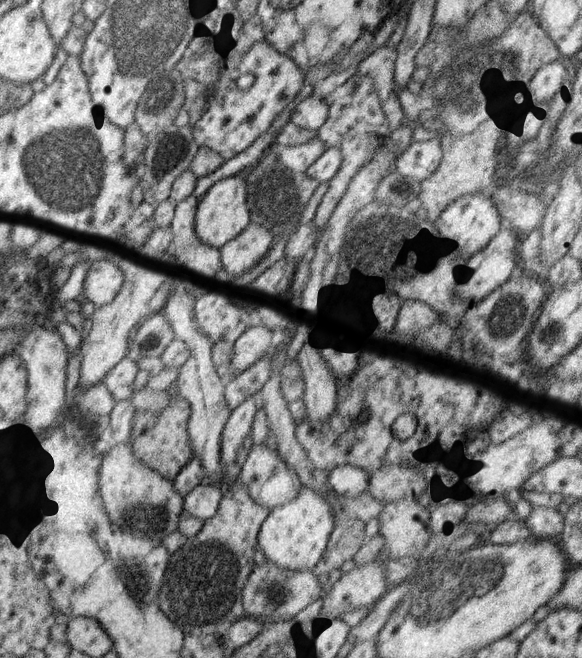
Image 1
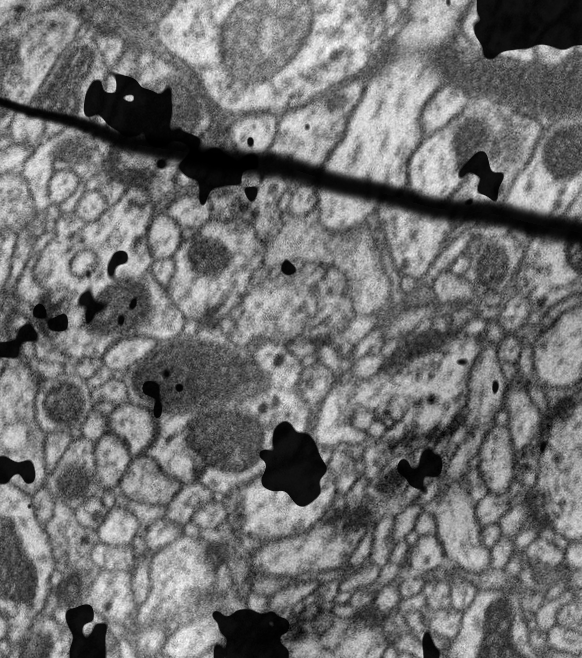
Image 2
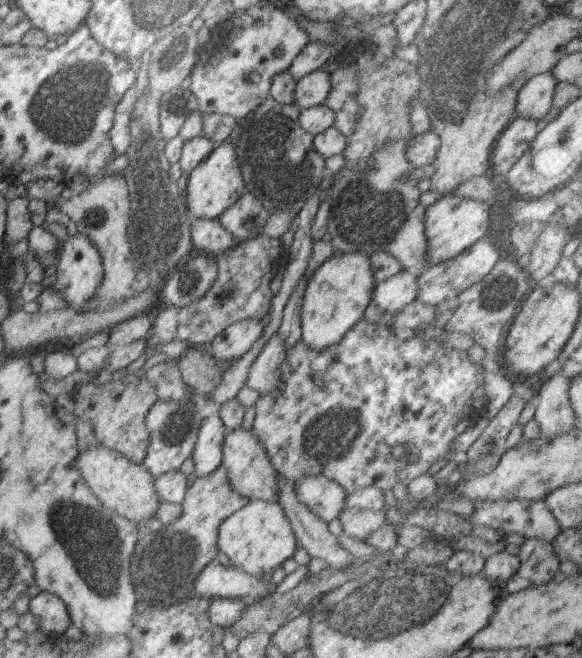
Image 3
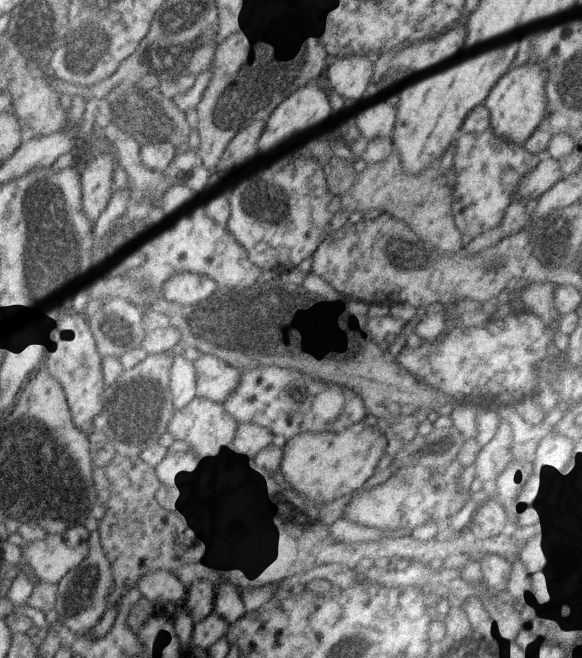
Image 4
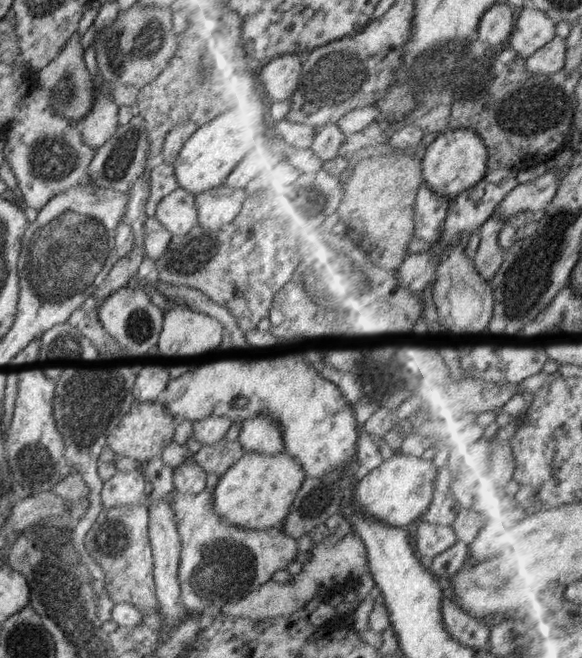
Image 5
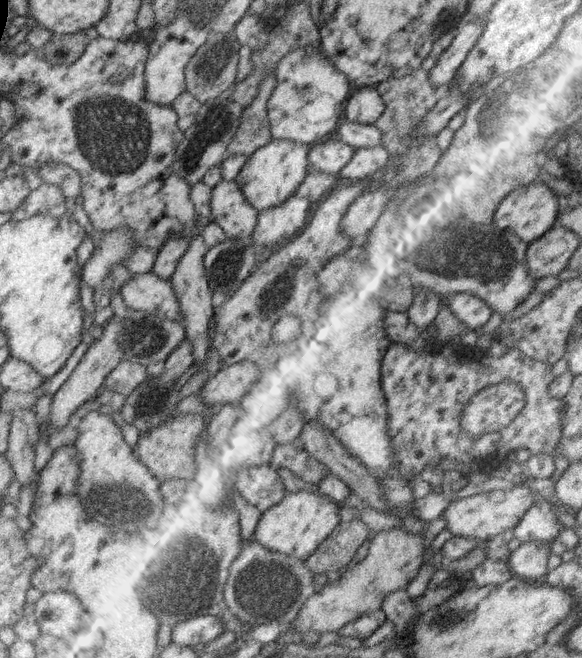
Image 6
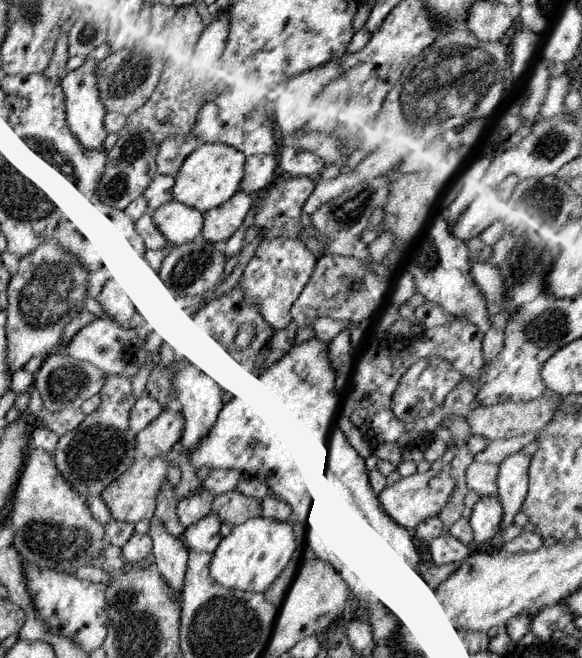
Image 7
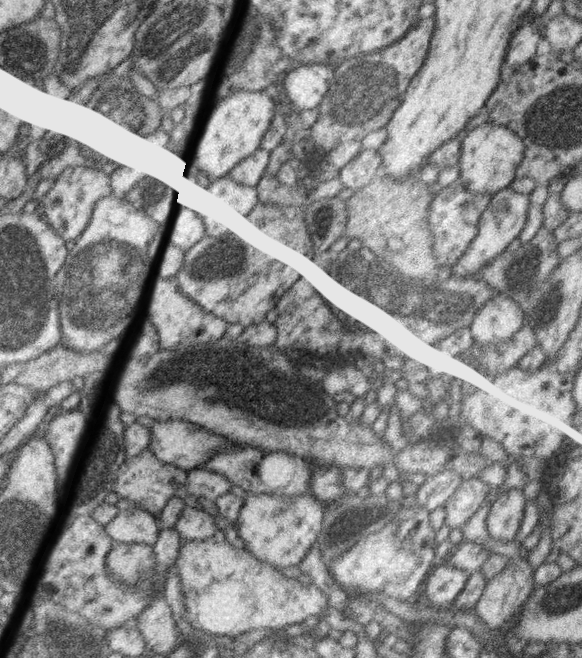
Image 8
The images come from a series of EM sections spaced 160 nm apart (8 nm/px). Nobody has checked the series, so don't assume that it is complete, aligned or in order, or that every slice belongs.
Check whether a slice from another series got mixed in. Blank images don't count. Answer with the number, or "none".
none

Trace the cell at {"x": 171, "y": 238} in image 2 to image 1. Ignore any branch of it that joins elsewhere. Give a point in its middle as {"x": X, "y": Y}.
{"x": 200, "y": 263}

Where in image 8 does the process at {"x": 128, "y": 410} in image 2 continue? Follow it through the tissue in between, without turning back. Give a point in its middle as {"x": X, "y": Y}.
{"x": 176, "y": 443}

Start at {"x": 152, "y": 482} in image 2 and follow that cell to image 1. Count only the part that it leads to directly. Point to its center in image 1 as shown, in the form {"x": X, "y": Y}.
{"x": 160, "y": 440}

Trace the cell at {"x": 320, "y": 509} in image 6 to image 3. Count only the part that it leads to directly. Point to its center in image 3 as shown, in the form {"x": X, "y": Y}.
{"x": 258, "y": 539}

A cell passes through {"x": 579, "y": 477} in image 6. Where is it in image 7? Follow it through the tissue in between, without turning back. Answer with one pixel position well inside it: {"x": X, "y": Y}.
{"x": 511, "y": 480}

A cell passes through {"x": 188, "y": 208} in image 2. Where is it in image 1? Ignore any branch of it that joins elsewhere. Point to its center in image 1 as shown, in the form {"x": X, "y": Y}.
{"x": 252, "y": 245}

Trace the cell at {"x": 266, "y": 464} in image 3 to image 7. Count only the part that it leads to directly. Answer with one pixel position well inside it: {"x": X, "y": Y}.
{"x": 205, "y": 535}

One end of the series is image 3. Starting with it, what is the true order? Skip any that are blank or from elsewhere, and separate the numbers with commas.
3, 1, 6, 7, 5, 8, 4, 2

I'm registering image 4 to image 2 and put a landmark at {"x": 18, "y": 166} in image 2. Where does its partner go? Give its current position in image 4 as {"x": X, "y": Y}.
{"x": 107, "y": 137}

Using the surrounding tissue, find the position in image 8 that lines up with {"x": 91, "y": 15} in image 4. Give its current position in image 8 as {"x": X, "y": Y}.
{"x": 82, "y": 31}

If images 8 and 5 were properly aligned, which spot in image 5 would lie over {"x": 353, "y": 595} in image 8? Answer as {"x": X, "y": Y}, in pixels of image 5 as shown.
{"x": 341, "y": 545}

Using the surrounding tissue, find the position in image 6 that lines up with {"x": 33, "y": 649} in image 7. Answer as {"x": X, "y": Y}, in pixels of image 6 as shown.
{"x": 63, "y": 596}

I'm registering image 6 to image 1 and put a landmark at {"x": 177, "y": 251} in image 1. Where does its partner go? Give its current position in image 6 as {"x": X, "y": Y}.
{"x": 213, "y": 219}

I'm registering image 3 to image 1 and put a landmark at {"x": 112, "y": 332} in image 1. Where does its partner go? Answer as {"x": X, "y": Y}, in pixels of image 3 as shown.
{"x": 91, "y": 317}

